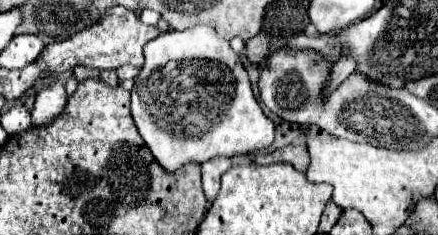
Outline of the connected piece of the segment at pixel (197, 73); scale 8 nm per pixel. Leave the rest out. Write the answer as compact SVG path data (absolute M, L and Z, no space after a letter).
M206 25L184 31L168 31L144 45L146 63L134 77L132 117L152 151L154 159L166 173L176 173L188 163L204 163L214 157L236 157L266 149L274 141L274 123L264 115L250 89L248 73L230 43Z

